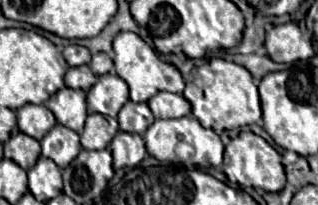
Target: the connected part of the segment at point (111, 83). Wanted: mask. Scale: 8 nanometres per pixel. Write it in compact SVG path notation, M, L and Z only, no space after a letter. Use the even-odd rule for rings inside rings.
M115 72L99 76L99 80L87 92L87 110L103 116L117 116L123 104L129 100L129 88Z

